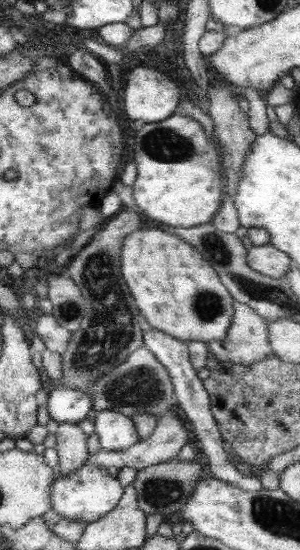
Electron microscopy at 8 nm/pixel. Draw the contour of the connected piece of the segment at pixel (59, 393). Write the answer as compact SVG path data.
M59 385L48 394L47 410L51 419L57 422L79 423L85 420L92 409L91 397L67 385Z

